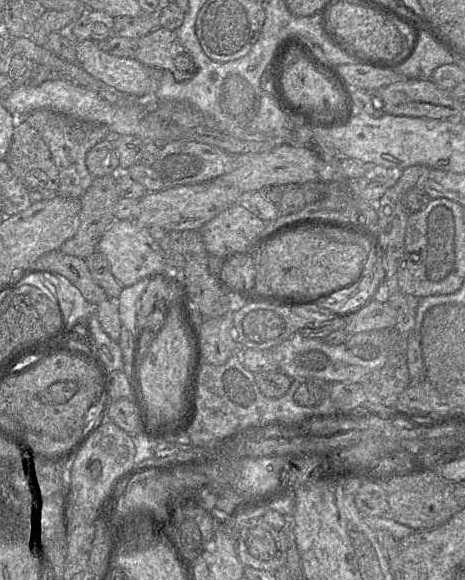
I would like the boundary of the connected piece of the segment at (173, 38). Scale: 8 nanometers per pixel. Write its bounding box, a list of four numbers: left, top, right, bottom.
[134,27,186,74]

